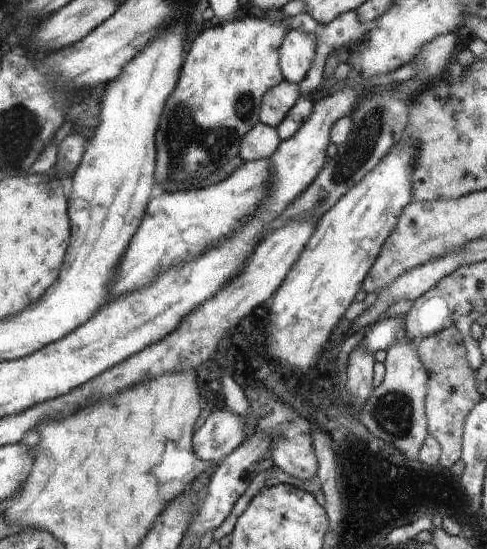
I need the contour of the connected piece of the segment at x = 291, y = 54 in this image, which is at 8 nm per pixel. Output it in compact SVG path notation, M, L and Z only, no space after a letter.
M290 30L280 48L280 68L285 81L299 86L307 78L316 57L317 36Z

